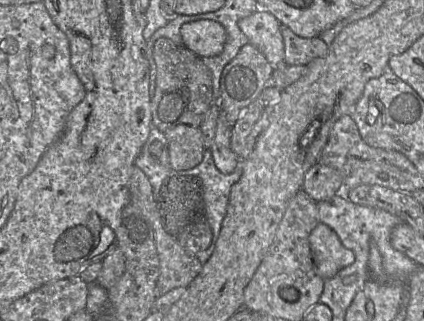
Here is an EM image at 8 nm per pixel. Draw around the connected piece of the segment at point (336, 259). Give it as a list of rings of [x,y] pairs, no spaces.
[[[321,222],[309,237],[310,247],[318,274],[324,279],[335,277],[355,261],[355,254],[341,243],[338,235]]]

